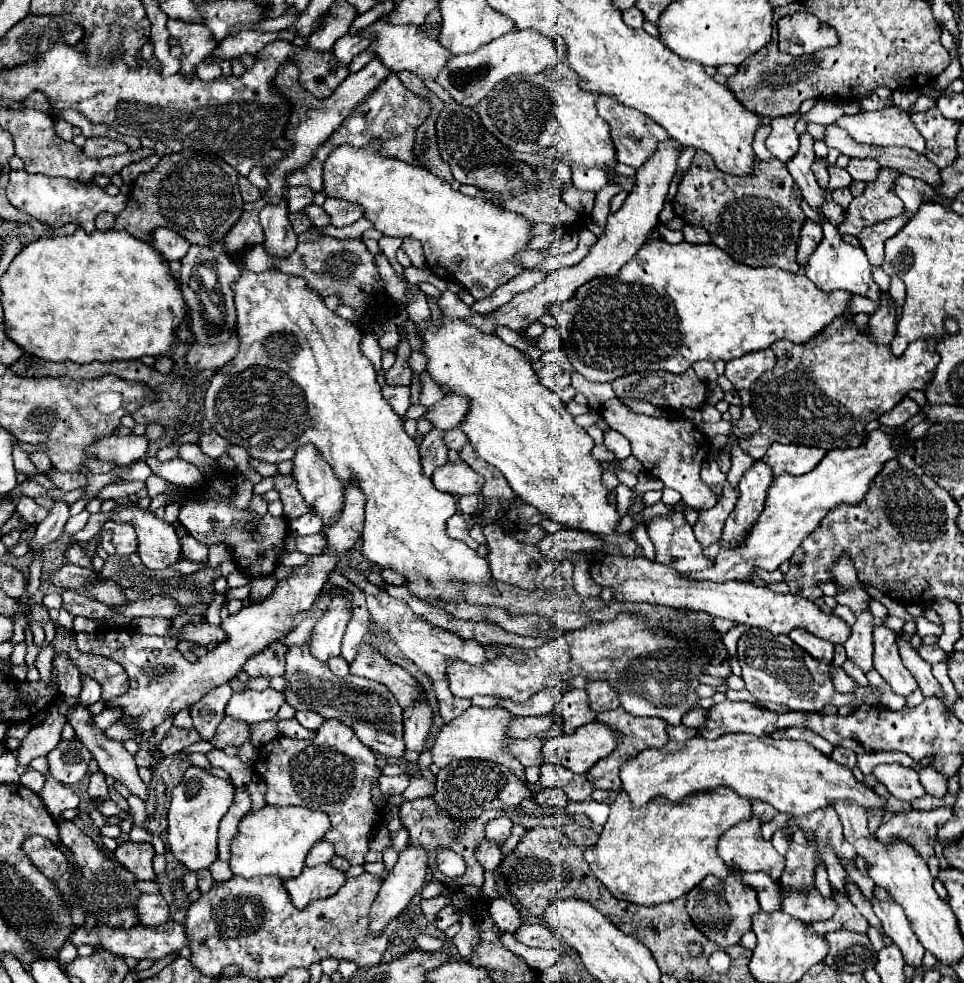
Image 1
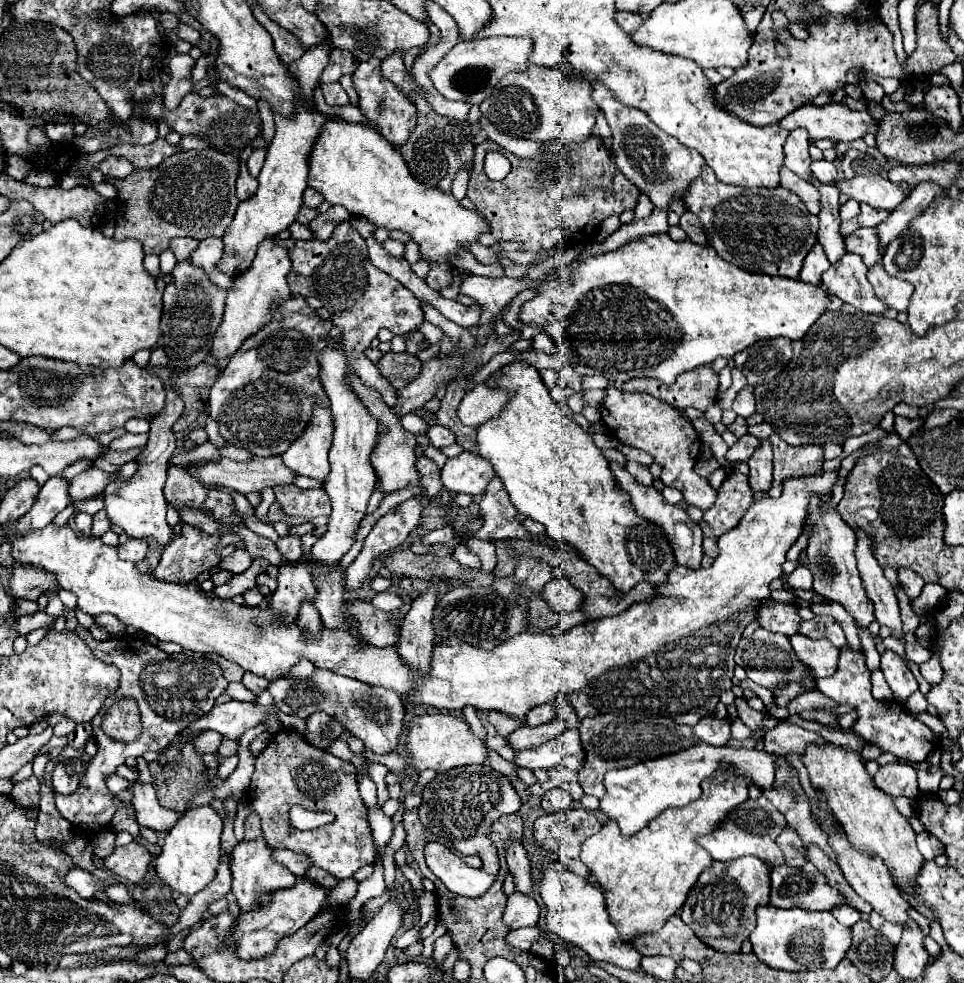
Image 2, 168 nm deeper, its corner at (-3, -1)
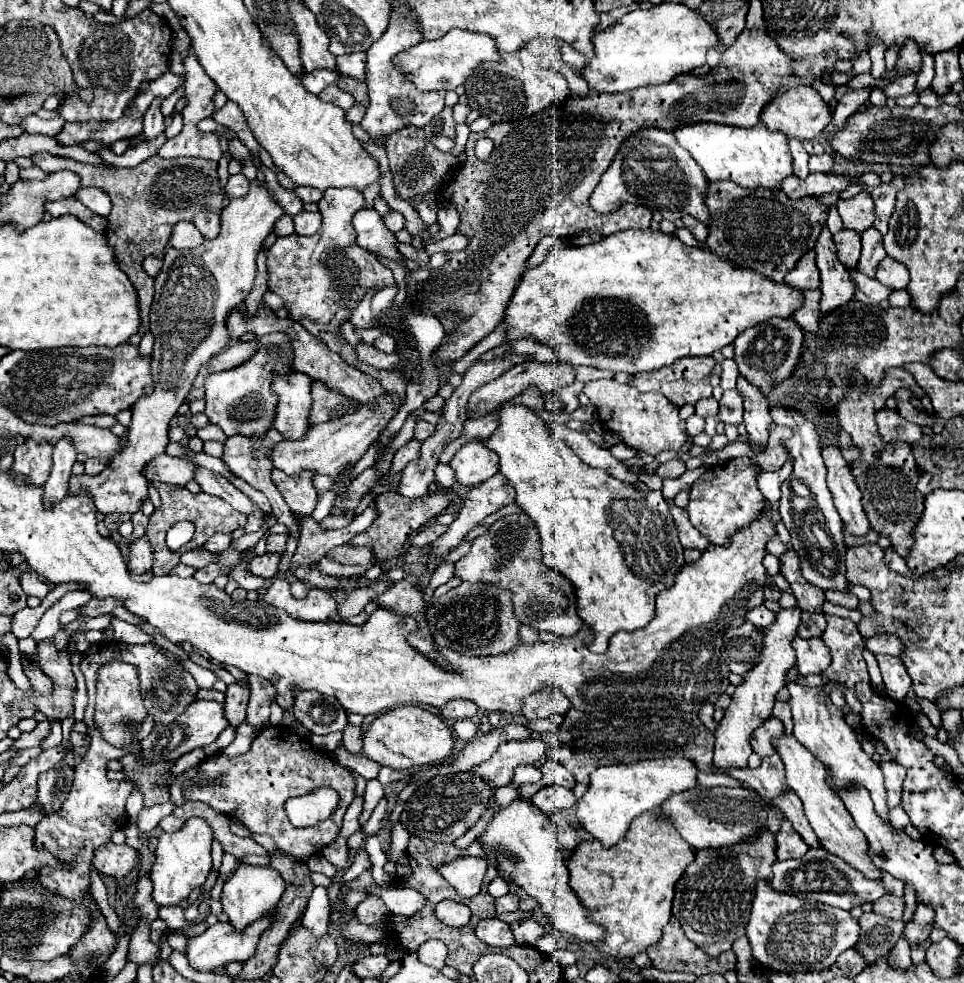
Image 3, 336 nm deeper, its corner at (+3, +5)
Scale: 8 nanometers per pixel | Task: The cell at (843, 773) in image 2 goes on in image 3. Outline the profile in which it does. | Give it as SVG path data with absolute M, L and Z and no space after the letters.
M790 670L786 674L786 688L790 690L790 708L792 708L792 720L794 720L794 738L806 746L830 772L830 778L836 786L862 786L870 792L874 808L878 816L884 822L890 822L888 818L888 804L886 804L886 788L882 780L880 766L862 750L854 730L844 722L844 714L840 708L836 708L830 698L826 698L820 688L802 688L794 684L798 676L798 670Z

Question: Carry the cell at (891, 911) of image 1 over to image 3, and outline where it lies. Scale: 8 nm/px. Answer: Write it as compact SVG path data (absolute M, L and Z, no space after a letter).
M792 736L776 738L774 740L774 748L782 756L782 762L786 766L786 782L798 794L798 798L804 802L804 814L810 820L812 830L820 838L822 848L826 848L834 856L840 856L842 860L846 860L846 864L850 864L852 868L858 868L864 876L870 876L870 880L882 880L880 870L874 868L874 864L872 864L872 860L868 856L868 840L866 840L866 836L862 836L860 828L854 824L854 818L850 816L850 812L842 804L840 796L826 782L826 778L828 778L826 776L828 774L826 766L822 762L818 762Z

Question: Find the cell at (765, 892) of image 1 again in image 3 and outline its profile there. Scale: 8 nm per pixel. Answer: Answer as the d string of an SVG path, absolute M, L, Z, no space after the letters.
M810 848L802 858L796 858L796 860L782 860L782 862L776 860L772 866L772 872L774 872L774 878L770 886L776 892L802 896L804 900L814 900L814 902L842 908L842 910L852 910L866 902L876 902L878 898L888 894L882 882L866 880L858 870L850 868L842 858L826 852L824 848L818 848L818 850Z

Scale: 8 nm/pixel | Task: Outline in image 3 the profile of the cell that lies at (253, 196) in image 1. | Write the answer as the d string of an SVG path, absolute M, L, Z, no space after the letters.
M244 174L230 176L228 182L226 182L226 194L230 198L242 198L242 196L246 196L248 188L250 188L250 180Z

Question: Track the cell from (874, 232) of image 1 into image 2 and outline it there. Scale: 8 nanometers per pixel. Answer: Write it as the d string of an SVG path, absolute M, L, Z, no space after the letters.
M858 228L850 236L844 238L846 252L860 254L862 262L870 268L882 260L878 246L876 246L876 230L874 228Z

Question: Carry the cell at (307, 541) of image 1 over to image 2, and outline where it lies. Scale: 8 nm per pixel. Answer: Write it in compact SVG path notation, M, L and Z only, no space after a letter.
M286 536L286 538L280 538L276 542L276 548L280 550L282 556L286 556L288 560L300 560L300 540L296 536Z

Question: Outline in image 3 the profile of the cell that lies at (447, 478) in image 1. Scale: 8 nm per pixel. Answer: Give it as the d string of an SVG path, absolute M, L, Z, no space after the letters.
M476 440L464 444L454 454L454 458L450 460L450 468L454 470L458 484L472 488L498 472L498 456Z

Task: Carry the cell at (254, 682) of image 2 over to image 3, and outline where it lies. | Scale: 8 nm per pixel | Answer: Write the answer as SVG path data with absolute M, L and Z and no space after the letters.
M234 682L226 690L226 718L230 720L230 726L240 726L246 718L246 704L250 700L250 688L242 686L240 682Z

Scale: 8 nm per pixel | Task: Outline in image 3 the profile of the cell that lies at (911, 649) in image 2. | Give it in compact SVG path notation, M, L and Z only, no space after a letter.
M878 634L866 640L866 648L874 654L890 654L890 656L900 656L904 650L902 640L894 634Z

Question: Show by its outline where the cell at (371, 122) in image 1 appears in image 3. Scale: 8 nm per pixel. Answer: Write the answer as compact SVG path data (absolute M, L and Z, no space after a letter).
M356 52L336 58L336 68L358 82L366 82L366 52Z

